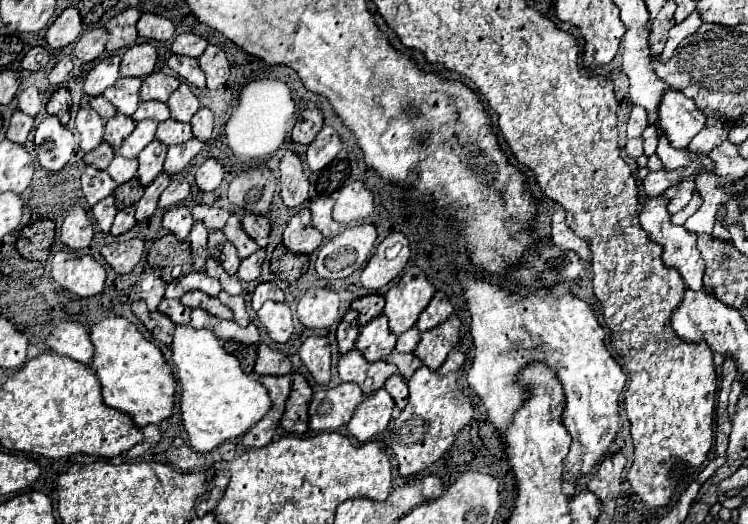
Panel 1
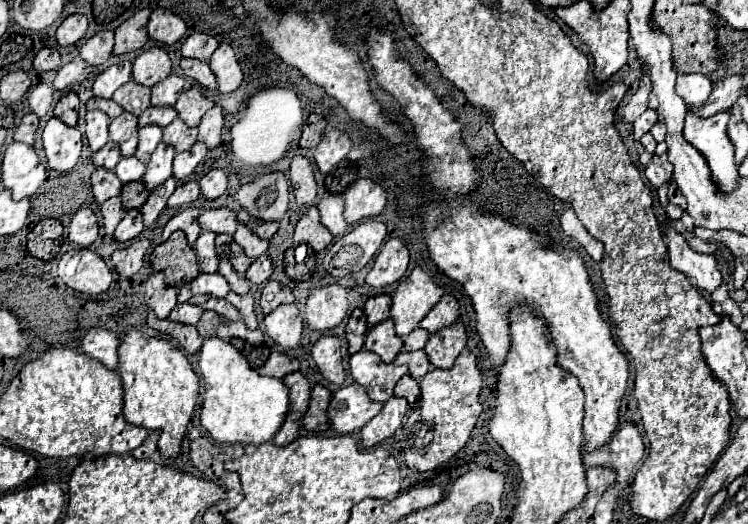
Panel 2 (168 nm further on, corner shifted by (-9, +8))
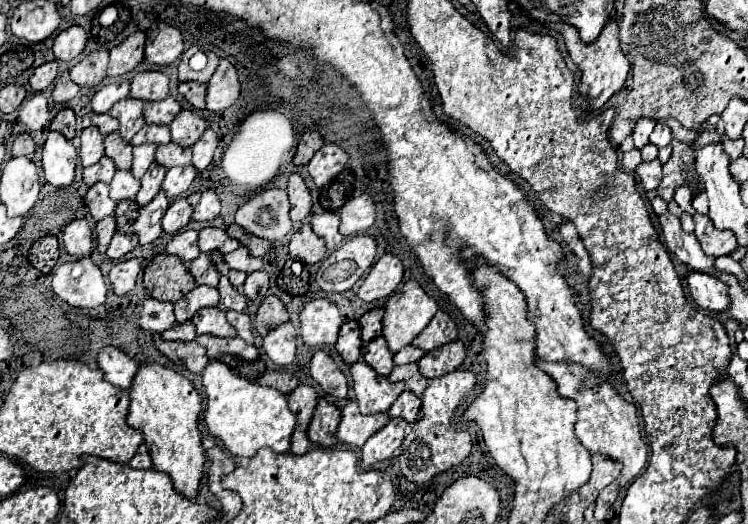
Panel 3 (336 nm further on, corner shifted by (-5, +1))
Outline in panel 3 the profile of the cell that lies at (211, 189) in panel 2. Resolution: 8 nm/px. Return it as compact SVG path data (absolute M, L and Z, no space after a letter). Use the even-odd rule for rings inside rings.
M211 189L197 191L197 193L191 193L187 199L191 201L191 205L195 209L193 211L195 221L209 221L219 215L221 205L219 205L219 197L215 191L211 191Z

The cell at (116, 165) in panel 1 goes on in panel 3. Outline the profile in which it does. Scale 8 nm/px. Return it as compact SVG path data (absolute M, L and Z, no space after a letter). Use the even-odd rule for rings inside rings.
M115 171L115 177L109 183L109 187L111 187L111 197L115 201L135 199L139 191L139 179L135 179L131 171Z

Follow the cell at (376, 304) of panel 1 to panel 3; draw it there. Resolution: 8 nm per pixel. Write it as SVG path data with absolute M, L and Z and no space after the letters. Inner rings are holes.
M383 307L379 309L371 309L369 313L365 313L359 323L361 323L361 339L367 343L373 337L381 335L381 319L383 319Z

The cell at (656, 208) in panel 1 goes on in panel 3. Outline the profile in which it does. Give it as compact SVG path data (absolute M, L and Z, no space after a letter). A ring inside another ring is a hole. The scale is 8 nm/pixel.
M687 271L687 285L695 303L709 311L725 311L729 307L727 285L701 271Z

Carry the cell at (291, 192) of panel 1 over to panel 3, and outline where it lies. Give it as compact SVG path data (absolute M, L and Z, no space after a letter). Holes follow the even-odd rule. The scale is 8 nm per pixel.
M291 173L287 183L287 193L291 201L291 219L303 221L311 213L311 193L299 173Z

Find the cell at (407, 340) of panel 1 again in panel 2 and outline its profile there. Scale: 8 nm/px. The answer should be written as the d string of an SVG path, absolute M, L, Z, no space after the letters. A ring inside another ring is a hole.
M415 328L409 336L403 338L403 350L423 350L429 340L429 332L423 328Z

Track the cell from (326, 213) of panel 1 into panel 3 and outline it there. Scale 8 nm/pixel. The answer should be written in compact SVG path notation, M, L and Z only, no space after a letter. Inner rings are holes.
M325 211L315 213L311 217L313 231L325 239L329 251L335 251L343 243L343 235L339 233L339 213L337 211Z

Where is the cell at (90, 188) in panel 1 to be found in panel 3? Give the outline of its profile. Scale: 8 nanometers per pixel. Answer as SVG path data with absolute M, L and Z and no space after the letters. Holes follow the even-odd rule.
M95 183L89 187L87 193L87 205L95 221L113 215L115 201L109 197L109 185L107 183Z

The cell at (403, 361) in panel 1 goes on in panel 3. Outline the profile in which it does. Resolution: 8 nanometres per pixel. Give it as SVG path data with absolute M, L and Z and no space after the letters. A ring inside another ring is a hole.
M407 363L407 365L395 367L395 369L391 371L389 379L391 379L391 381L405 381L405 385L407 385L417 397L421 397L421 393L423 393L425 387L427 387L427 379L419 373L417 363Z

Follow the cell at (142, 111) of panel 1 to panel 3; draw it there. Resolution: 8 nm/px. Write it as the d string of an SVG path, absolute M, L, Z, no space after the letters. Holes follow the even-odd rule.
M143 125L141 131L131 139L131 145L141 145L141 143L169 143L171 141L171 131L167 125Z

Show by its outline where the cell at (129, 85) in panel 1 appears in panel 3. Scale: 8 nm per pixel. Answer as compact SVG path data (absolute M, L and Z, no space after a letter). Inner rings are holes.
M127 97L125 101L117 101L111 111L115 119L119 119L121 127L119 133L125 141L131 141L131 137L145 125L145 115L143 115L143 101L135 101L133 97Z

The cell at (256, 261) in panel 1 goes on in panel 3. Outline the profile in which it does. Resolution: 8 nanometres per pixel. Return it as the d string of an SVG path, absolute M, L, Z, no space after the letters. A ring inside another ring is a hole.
M255 271L247 275L247 281L243 283L243 293L251 301L261 301L267 293L267 287L269 287L269 275L265 271Z

